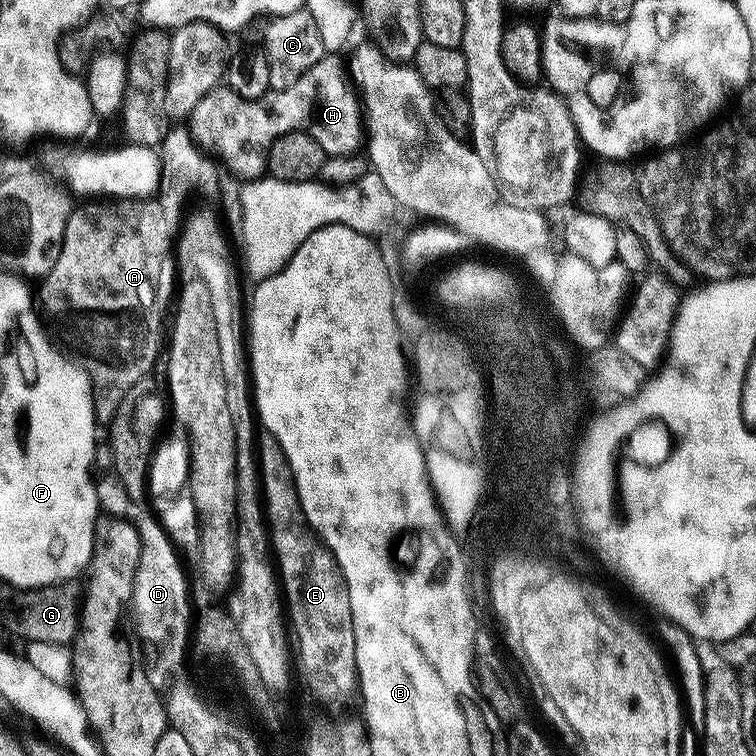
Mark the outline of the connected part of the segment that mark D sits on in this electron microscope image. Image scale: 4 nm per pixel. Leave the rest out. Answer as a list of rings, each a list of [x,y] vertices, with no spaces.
[[[122,490],[109,498],[108,504],[111,515],[121,516],[138,530],[140,539],[140,557],[138,570],[134,573],[134,586],[130,608],[136,611],[136,632],[152,647],[153,653],[184,652],[188,644],[188,619],[194,616],[194,608],[190,603],[190,585],[184,581],[184,568],[176,557],[177,549],[165,526],[156,516],[152,517],[143,507],[141,501],[130,498]]]

